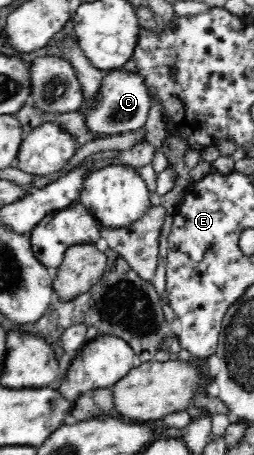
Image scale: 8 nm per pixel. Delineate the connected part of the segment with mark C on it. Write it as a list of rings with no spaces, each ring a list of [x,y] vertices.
[[[119,68],[108,71],[101,84],[99,98],[93,107],[83,106],[81,110],[87,113],[88,127],[98,134],[100,139],[103,135],[118,135],[144,127],[149,118],[151,101],[151,91],[145,83],[145,77],[139,71],[131,72]]]

